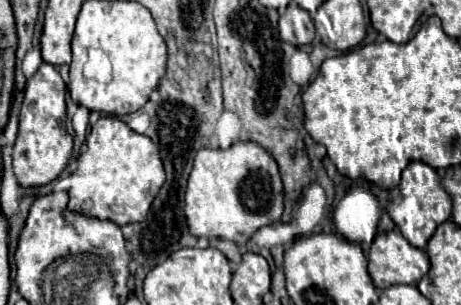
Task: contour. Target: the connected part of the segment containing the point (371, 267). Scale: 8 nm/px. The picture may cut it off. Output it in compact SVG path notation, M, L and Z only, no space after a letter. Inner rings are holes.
M398 229L388 233L378 233L368 257L368 273L378 289L386 289L390 285L416 285L430 269L428 255L422 249L412 247Z

